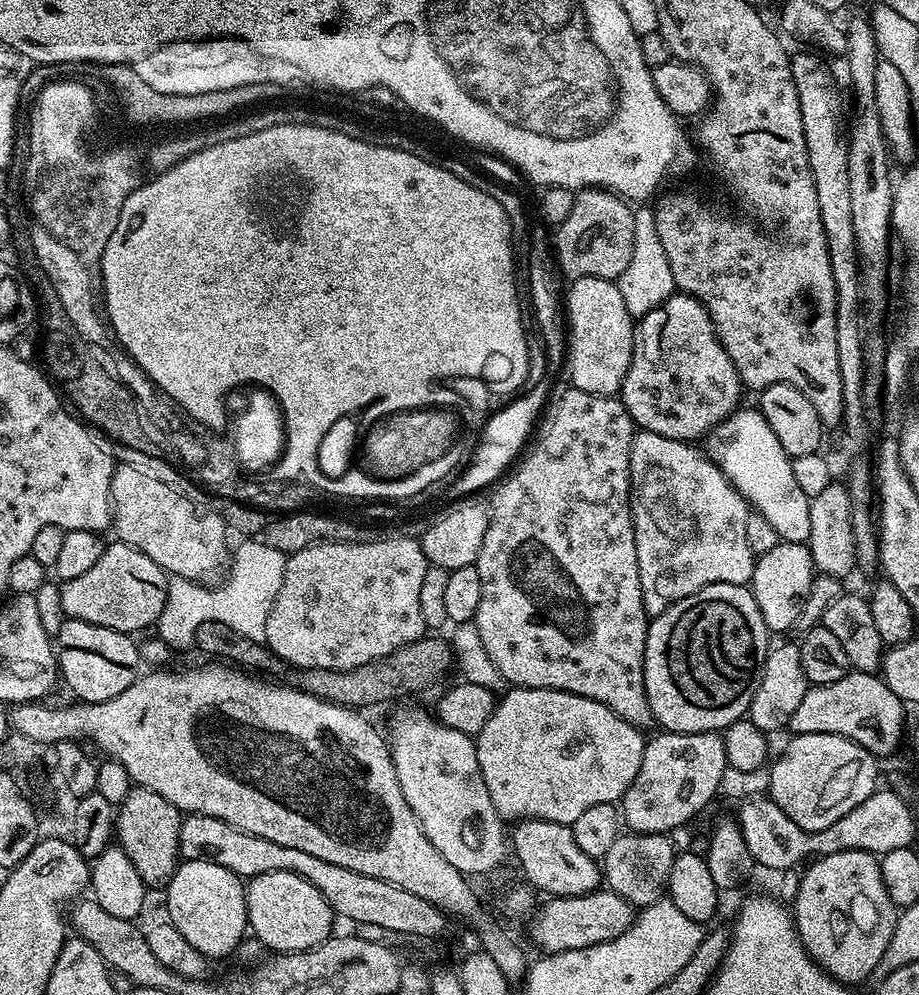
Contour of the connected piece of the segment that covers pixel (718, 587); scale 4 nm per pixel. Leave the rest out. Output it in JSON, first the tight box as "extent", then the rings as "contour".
{"extent":[644,584,770,732],"contour":[[[711,584],[678,602],[674,602],[661,616],[651,617],[648,626],[648,637],[644,643],[644,681],[646,682],[646,698],[650,702],[653,721],[665,732],[720,732],[729,728],[735,720],[745,719],[750,702],[758,690],[758,682],[762,678],[762,670],[766,662],[766,654],[770,647],[770,633],[762,618],[762,610],[758,610],[758,602],[754,602],[751,587],[743,584]]]}

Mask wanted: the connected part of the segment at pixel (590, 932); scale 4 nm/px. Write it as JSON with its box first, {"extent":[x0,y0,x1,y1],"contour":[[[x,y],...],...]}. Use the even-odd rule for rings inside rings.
{"extent":[528,890,634,954],"contour":[[[597,890],[585,896],[554,896],[543,902],[545,904],[540,909],[537,907],[531,913],[528,936],[533,946],[541,948],[539,951],[544,954],[582,950],[610,942],[622,935],[634,919],[634,906],[626,902],[626,898],[607,890]]]}

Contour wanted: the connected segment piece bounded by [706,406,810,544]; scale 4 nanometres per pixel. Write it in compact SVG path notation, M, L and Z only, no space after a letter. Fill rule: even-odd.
M741 406L731 412L706 437L706 455L720 467L726 478L786 544L807 544L810 538L810 497L802 494L794 479L792 457L782 450L782 442L770 430L770 422L755 407Z

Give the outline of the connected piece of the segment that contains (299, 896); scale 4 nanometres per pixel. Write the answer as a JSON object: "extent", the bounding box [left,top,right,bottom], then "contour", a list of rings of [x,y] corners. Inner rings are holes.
{"extent":[246,872,334,953],"contour":[[[271,872],[251,877],[246,884],[248,926],[273,953],[305,952],[333,935],[334,913],[326,898],[293,872]]]}

